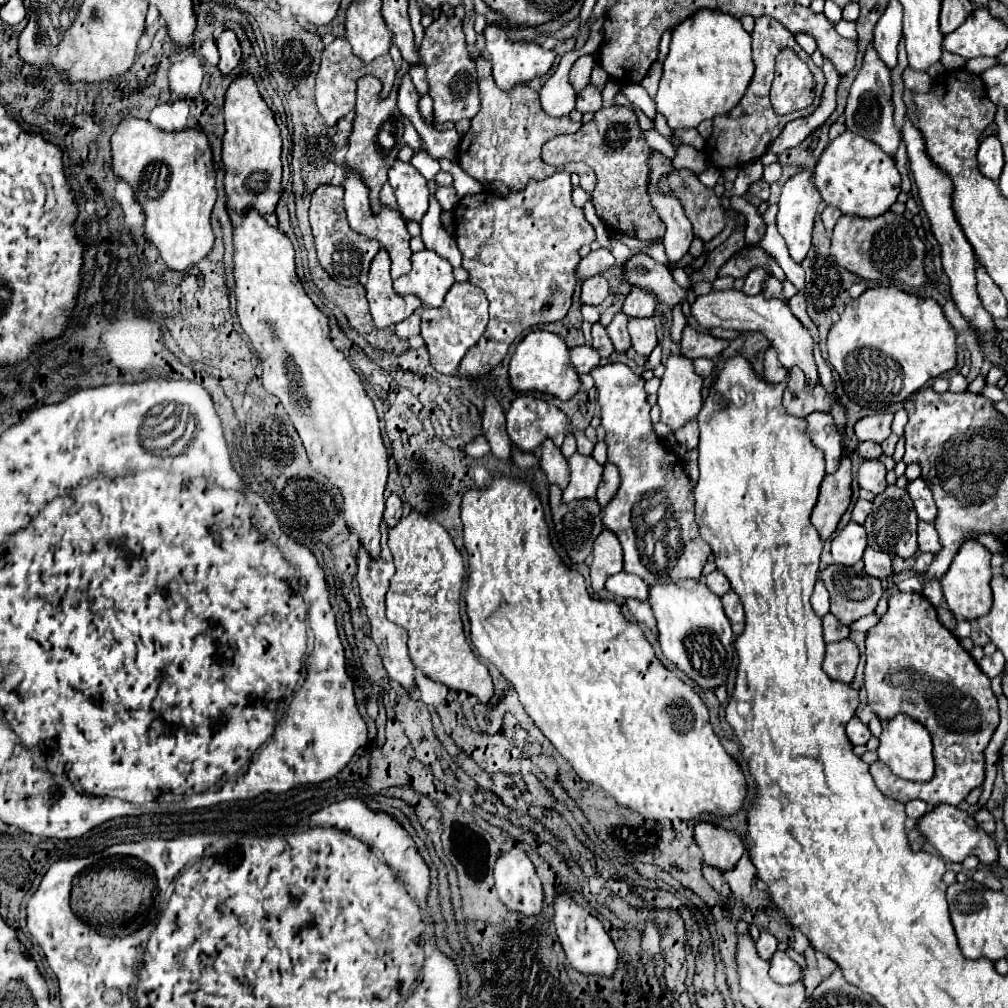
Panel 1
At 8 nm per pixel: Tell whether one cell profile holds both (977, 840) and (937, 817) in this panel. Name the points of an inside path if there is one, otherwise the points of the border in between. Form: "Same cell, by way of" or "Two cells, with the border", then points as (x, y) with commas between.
Same cell, by way of (967, 832), (947, 820)

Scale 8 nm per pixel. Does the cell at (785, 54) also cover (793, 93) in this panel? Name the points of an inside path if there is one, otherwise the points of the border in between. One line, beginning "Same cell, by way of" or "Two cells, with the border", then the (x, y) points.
Same cell, by way of (794, 66), (798, 92)

